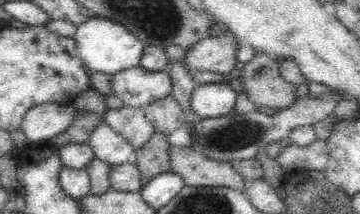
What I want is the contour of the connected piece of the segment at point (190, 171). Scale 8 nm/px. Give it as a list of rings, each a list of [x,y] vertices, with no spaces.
[[[170,146],[171,172],[179,174],[184,180],[186,186],[215,186],[229,187],[238,191],[243,190],[245,180],[241,174],[238,174],[231,162],[220,162],[219,160],[210,160],[194,150],[192,146]]]

